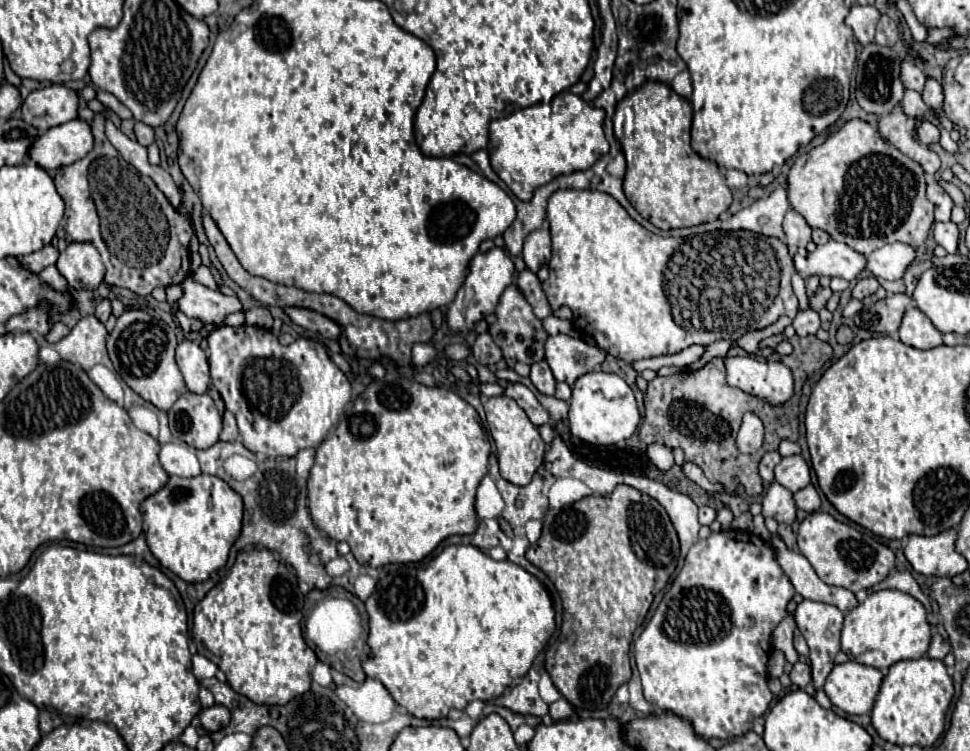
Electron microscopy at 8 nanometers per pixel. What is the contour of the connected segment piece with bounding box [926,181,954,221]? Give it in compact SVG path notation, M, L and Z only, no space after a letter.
M936 181L928 183L928 193L926 195L936 207L936 221L950 221L950 211L954 207L950 195Z

